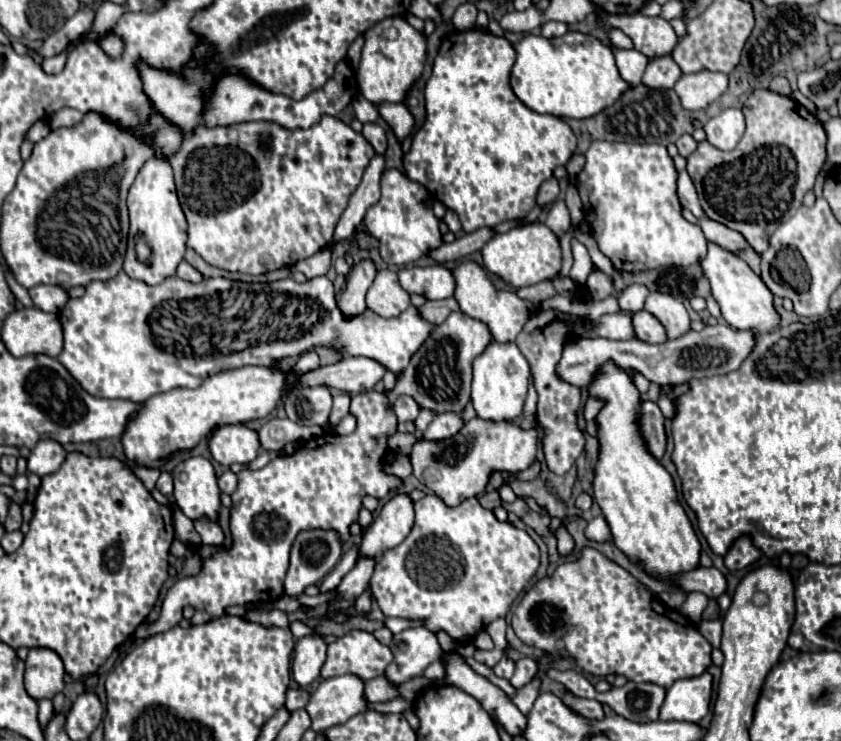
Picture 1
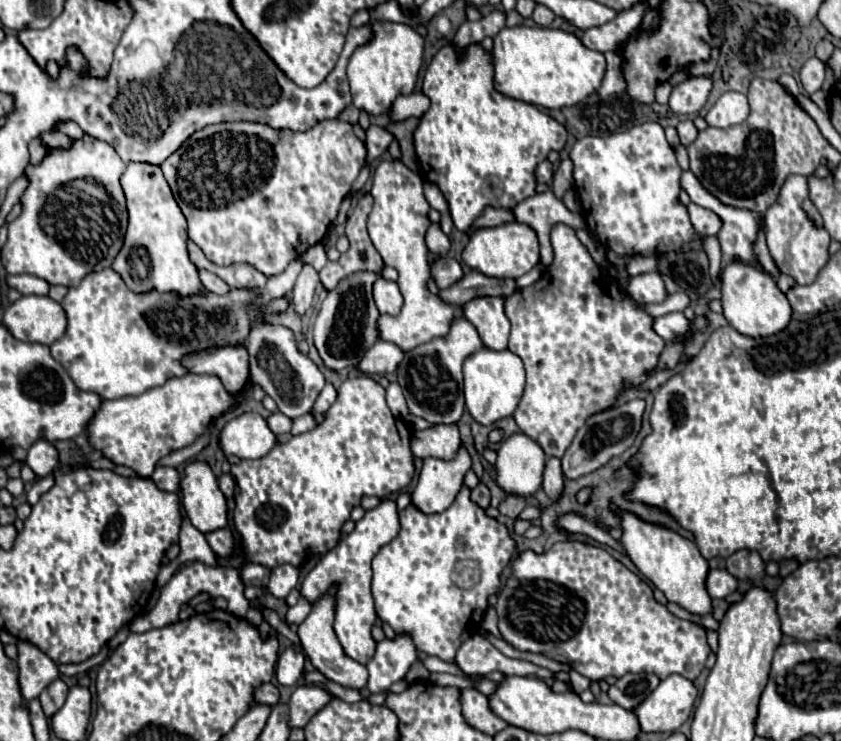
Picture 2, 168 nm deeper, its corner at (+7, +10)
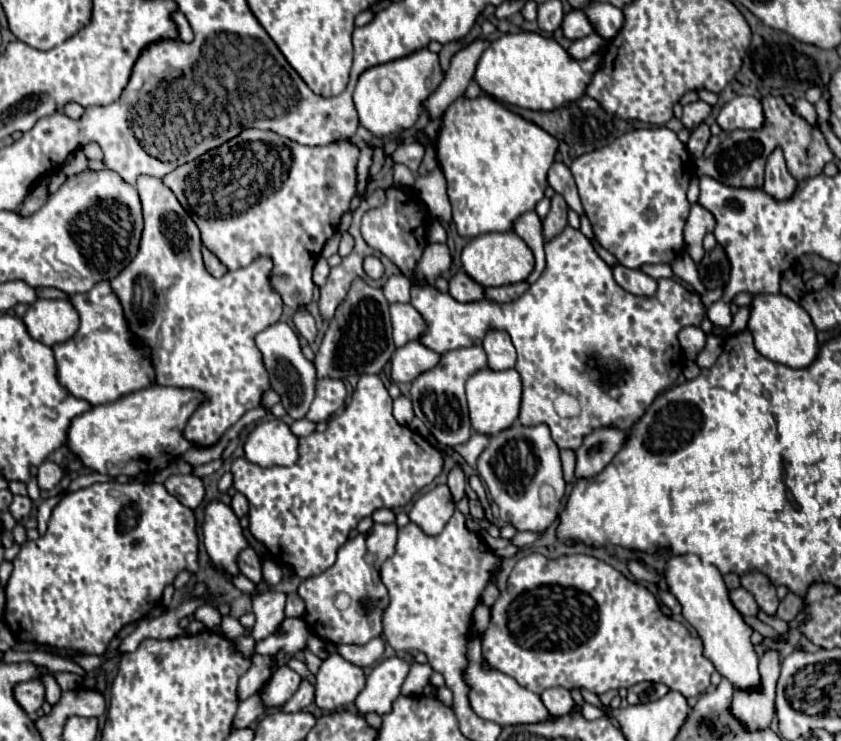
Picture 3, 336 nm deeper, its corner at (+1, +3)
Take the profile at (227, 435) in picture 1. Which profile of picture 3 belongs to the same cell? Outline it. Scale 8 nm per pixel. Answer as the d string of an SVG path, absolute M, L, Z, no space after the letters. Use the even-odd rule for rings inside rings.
M283 420L261 422L245 442L245 458L259 466L293 466L299 458L299 438Z

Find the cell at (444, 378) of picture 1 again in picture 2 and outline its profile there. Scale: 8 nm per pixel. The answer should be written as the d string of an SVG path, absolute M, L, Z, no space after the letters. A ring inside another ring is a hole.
M455 317L445 337L435 337L411 349L409 353L405 353L403 361L397 367L397 383L403 389L409 411L417 417L423 417L431 425L457 423L465 409L461 367L463 367L463 361L481 347L483 347L483 341L477 329L465 317Z

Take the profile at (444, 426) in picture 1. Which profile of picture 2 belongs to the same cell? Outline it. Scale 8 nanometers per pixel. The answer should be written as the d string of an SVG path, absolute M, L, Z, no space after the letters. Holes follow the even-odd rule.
M455 423L431 425L423 431L415 431L411 439L411 453L415 457L439 457L451 459L459 447L459 429Z

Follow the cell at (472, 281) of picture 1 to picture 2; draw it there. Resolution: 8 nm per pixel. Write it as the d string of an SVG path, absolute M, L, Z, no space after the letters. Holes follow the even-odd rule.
M473 297L463 305L463 315L475 325L483 345L495 351L507 349L509 319L505 315L507 297Z

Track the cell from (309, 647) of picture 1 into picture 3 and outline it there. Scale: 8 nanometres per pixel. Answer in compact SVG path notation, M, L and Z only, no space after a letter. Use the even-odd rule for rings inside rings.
M279 666L277 672L271 676L271 680L265 684L261 692L261 700L265 708L279 708L283 706L299 688L301 676L295 674L287 666Z

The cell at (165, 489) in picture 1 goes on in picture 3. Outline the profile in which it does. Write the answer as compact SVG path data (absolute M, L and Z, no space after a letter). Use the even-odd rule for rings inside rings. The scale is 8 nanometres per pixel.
M183 474L169 476L163 482L163 486L167 488L169 494L173 494L181 504L185 504L191 510L199 508L203 498L205 498L205 486L203 486L201 478L195 478L191 474L187 474L187 476L183 476Z

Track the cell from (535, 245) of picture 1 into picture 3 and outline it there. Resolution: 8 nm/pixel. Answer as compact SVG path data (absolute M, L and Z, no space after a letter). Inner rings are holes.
M493 232L471 238L471 242L461 252L461 264L465 274L481 286L505 286L527 280L527 276L533 272L533 252L515 232Z

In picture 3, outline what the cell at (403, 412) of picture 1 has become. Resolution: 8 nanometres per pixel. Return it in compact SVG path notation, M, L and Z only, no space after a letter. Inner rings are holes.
M399 396L393 402L393 416L401 426L407 426L413 420L413 408L411 408L411 400L405 396Z

